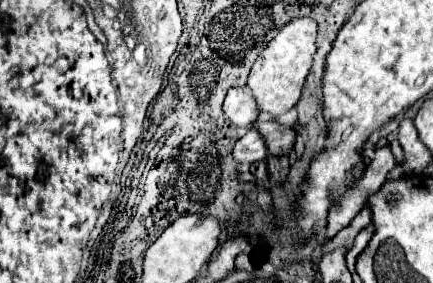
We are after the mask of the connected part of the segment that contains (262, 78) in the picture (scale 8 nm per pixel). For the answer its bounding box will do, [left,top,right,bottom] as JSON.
[249,17,317,117]

